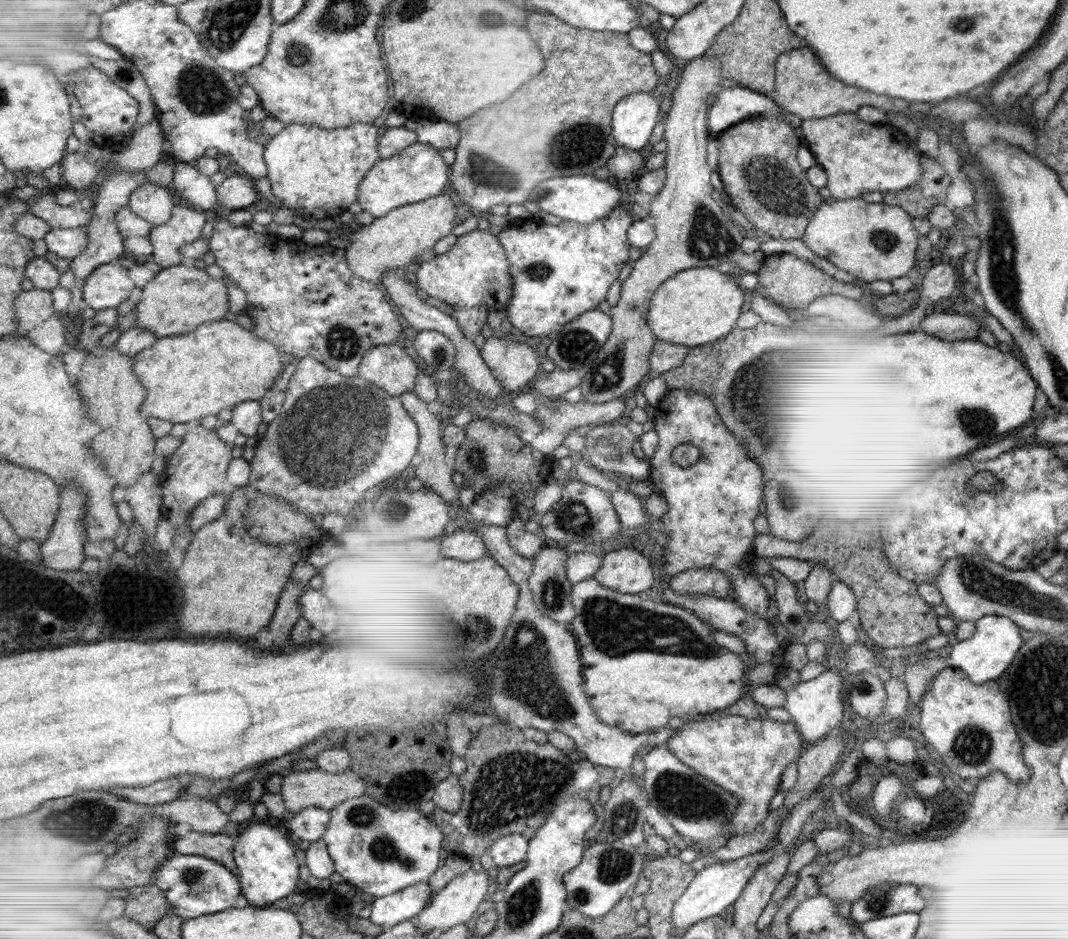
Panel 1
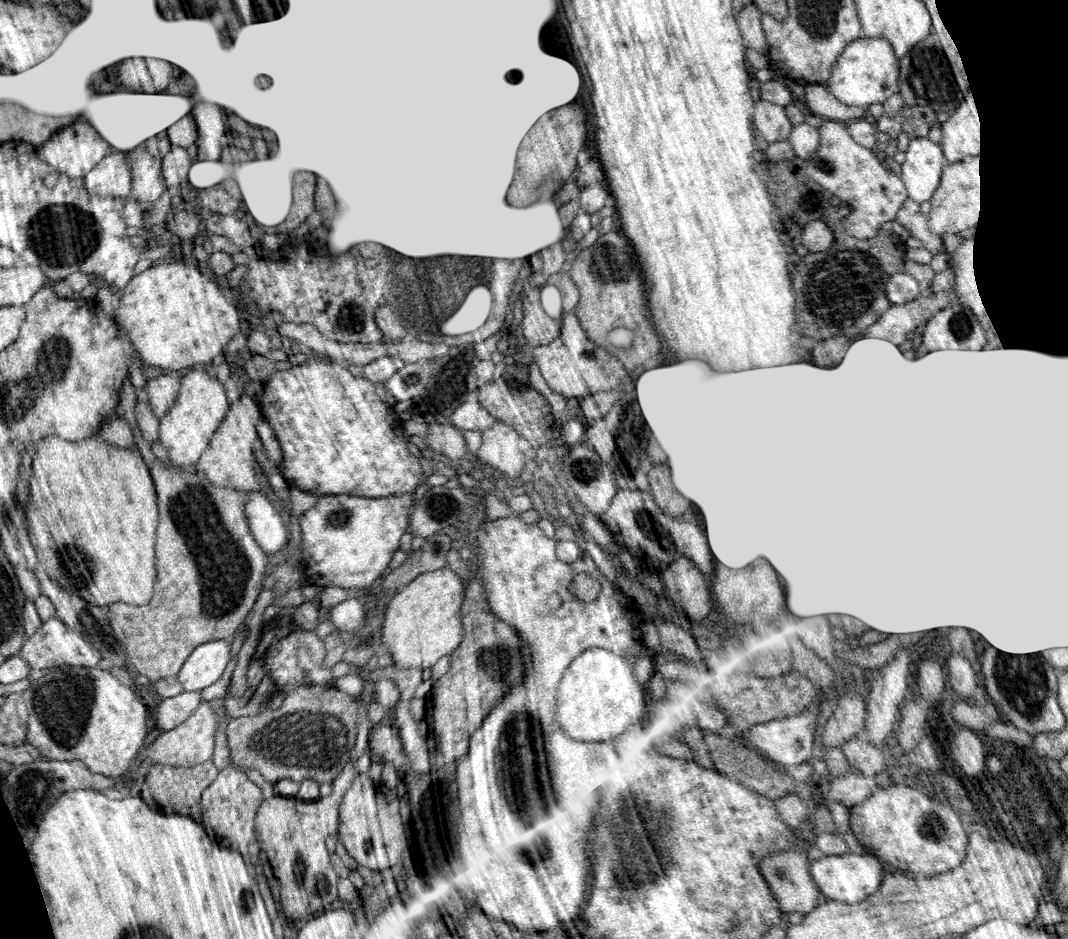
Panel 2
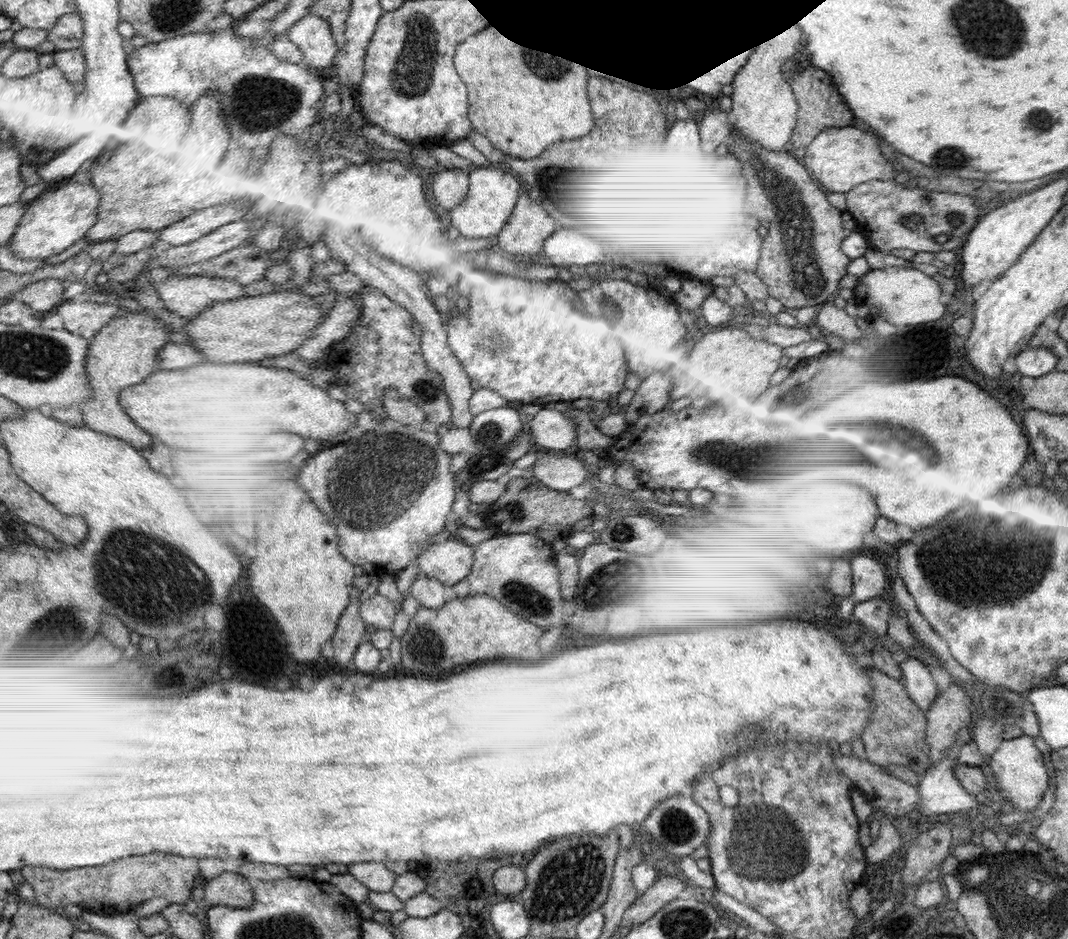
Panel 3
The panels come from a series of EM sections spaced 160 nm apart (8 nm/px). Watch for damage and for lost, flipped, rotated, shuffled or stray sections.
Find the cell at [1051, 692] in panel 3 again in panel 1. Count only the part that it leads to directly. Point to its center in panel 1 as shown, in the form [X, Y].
[995, 642]

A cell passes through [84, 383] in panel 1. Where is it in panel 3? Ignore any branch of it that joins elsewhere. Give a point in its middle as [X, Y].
[124, 354]

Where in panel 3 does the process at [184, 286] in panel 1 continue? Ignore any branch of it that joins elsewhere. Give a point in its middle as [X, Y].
[242, 330]

